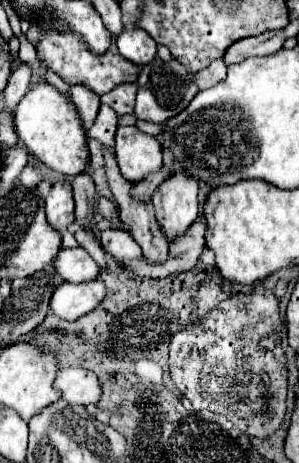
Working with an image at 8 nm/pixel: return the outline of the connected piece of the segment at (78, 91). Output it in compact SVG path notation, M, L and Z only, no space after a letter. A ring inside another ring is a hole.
M74 85L74 87L70 87L70 97L82 115L84 127L90 129L90 125L94 123L94 117L98 115L98 109L100 109L100 95L84 85Z

